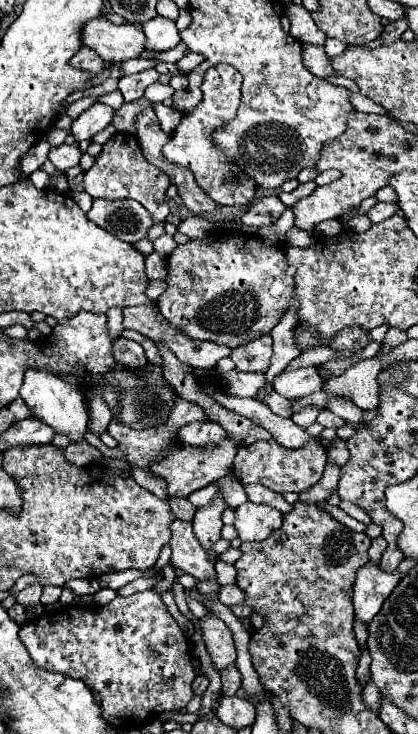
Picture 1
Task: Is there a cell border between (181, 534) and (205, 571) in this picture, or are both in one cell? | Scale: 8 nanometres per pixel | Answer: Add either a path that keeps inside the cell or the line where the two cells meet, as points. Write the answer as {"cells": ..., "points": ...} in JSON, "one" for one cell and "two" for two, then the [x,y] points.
{"cells":"one","points":[[190,555]]}

